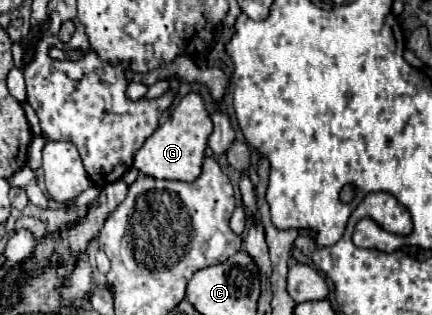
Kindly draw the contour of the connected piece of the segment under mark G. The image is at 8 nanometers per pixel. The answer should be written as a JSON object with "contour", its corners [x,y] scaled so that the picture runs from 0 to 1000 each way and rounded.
{"contour":[[[438,292],[419,311],[419,324],[400,343],[400,375],[373,394],[350,438],[340,438],[336,463],[313,489],[308,527],[354,565],[387,565],[387,571],[424,571],[447,578],[465,552],[465,521],[475,502],[479,438],[493,419],[488,368],[475,343],[475,317],[461,292]]]}

